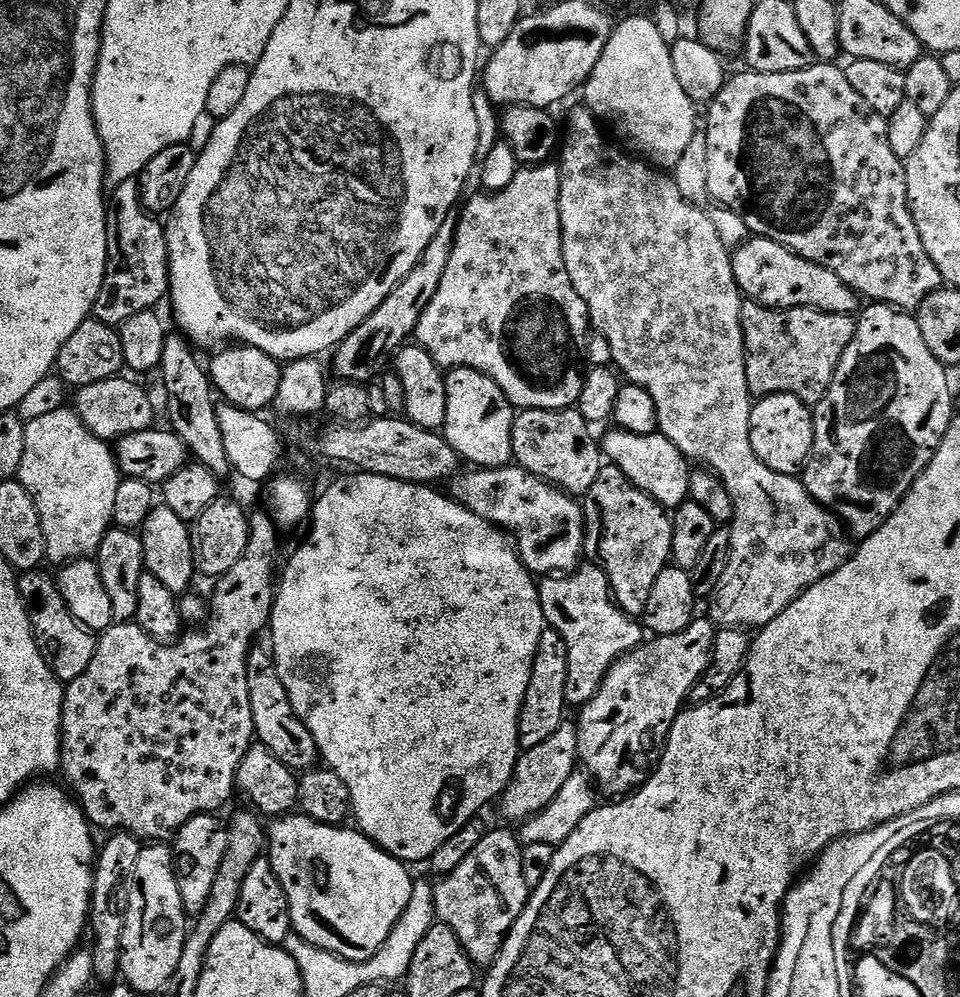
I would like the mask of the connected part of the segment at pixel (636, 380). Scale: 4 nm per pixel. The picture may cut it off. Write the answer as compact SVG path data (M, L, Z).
M587 106L579 107L569 114L568 124L566 120L566 139L563 141L562 151L558 156L560 166L560 221L562 222L562 250L566 262L566 274L570 274L570 282L574 286L574 290L578 290L578 298L582 298L582 302L586 302L591 327L599 335L604 336L606 342L610 342L612 364L618 369L619 375L629 384L642 386L648 391L650 398L654 398L654 410L658 410L660 435L670 442L674 442L674 446L678 446L678 450L683 456L688 457L689 461L699 462L709 472L714 473L726 486L726 490L730 494L730 502L734 502L734 518L730 525L732 553L730 554L730 563L726 565L726 574L722 574L722 582L718 582L716 591L711 597L712 613L710 613L710 619L713 624L720 628L759 630L766 627L770 622L774 622L774 618L778 618L778 614L782 614L782 610L786 610L786 606L793 604L807 588L814 586L814 582L818 582L823 576L834 574L834 570L838 570L848 561L850 547L848 548L849 537L846 535L845 525L836 513L829 508L823 508L809 494L803 479L778 474L778 470L770 470L770 466L766 466L766 462L762 462L758 458L758 454L754 454L754 446L750 446L750 414L752 413L754 397L748 393L748 383L746 382L744 331L740 321L742 293L734 278L730 250L724 245L722 238L718 238L718 230L714 230L714 222L710 222L710 218L701 208L694 207L682 198L682 190L678 190L675 179L667 171L655 167L635 155L632 155L633 157L627 156L622 149L608 144L607 138L604 137L605 129L602 127L601 121L592 115Z

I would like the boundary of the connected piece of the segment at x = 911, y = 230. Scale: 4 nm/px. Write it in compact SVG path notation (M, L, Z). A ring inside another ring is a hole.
M813 62L807 68L793 72L753 72L744 70L741 76L736 76L725 83L720 93L707 105L708 129L703 133L706 138L706 182L713 200L722 207L738 214L746 222L749 233L753 237L773 240L797 252L815 264L821 264L836 272L846 286L856 291L857 296L868 302L890 304L901 310L915 310L920 303L942 287L938 274L938 266L930 262L930 254L926 254L926 246L922 246L922 238L918 238L918 226L914 226L912 211L908 205L908 187L906 186L905 161L894 154L890 146L888 121L864 101L846 82L844 68L832 62Z

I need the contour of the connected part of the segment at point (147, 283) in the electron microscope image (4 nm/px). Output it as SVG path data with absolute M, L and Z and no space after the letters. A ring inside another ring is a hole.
M133 178L115 185L114 191L110 196L110 211L108 213L108 265L106 266L106 274L104 275L104 281L102 282L102 290L98 294L98 298L94 302L92 307L92 316L97 320L101 320L103 324L111 324L118 326L122 322L126 322L126 318L134 318L134 314L142 314L143 312L151 312L157 306L156 304L165 303L166 297L169 295L170 289L168 287L168 234L163 223L159 224L157 217L151 212L147 212L144 208L144 203L140 197L140 181Z

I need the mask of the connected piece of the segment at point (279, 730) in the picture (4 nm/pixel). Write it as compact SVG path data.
M253 647L248 655L248 681L250 682L250 714L254 714L254 730L256 740L278 758L287 768L297 774L303 774L319 765L322 757L314 742L314 734L298 718L294 706L290 702L290 694L286 694L286 686L282 686L282 677L276 669L276 659L267 647Z

